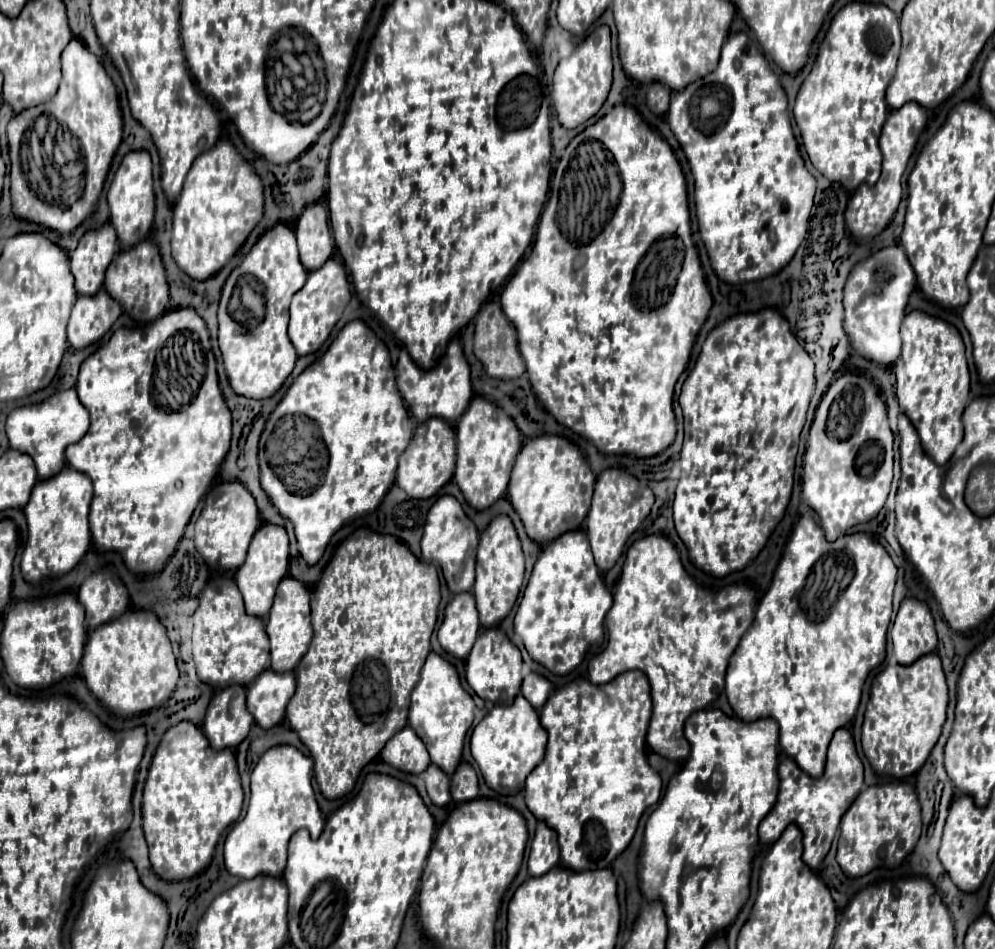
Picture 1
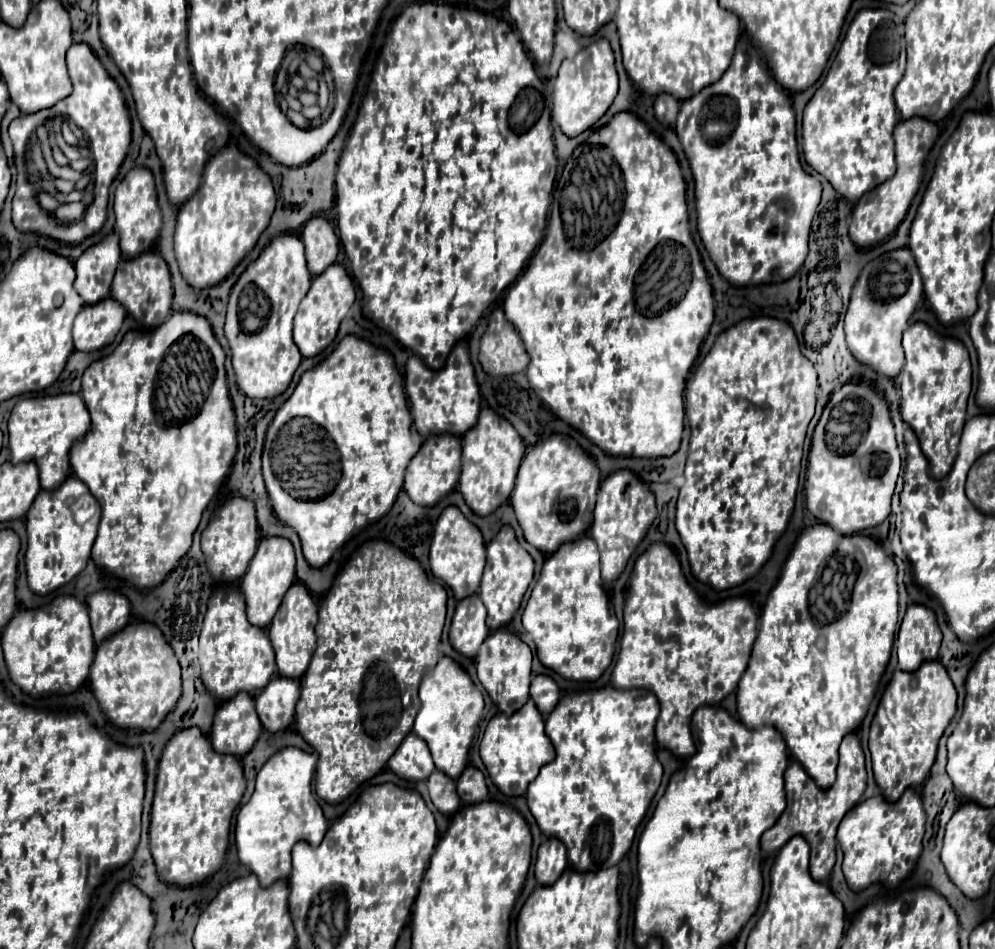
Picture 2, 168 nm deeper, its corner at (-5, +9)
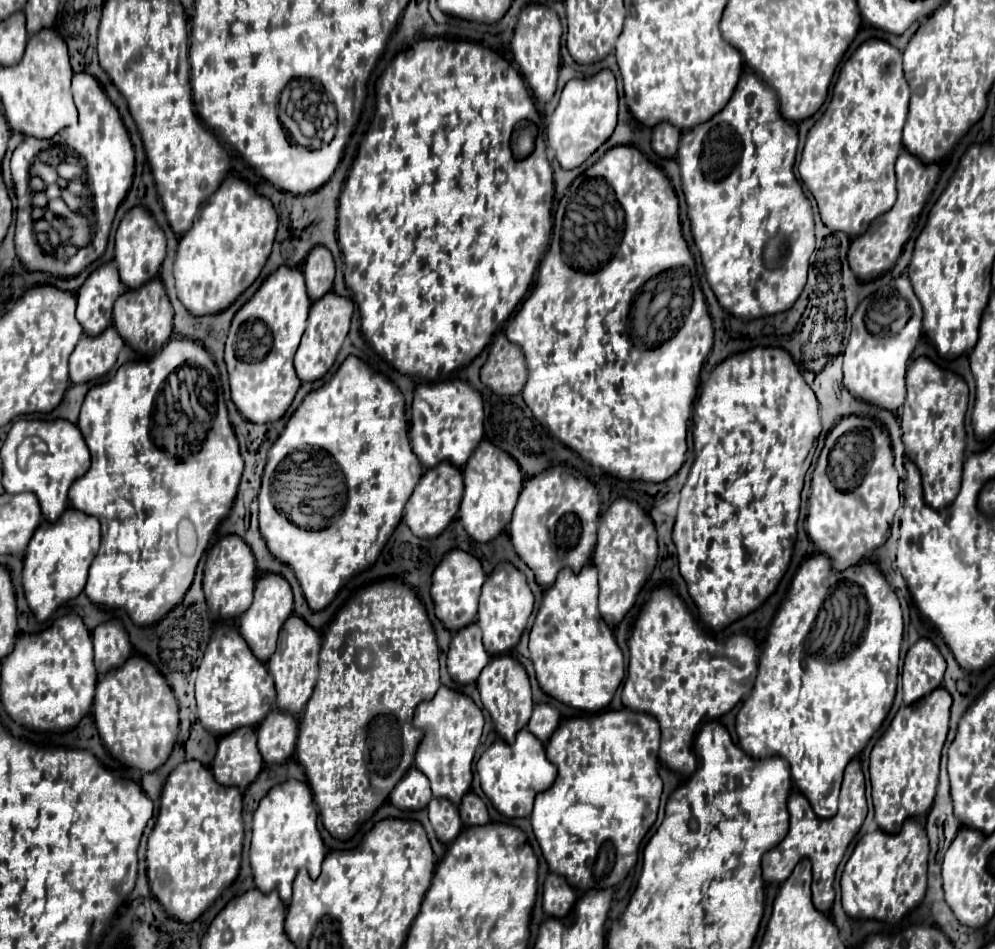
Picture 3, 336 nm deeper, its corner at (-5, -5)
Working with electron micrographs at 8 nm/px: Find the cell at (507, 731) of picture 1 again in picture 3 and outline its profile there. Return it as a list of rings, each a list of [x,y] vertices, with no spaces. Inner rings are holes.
[[[528,729],[516,735],[514,745],[508,745],[502,739],[498,739],[490,749],[482,753],[482,757],[476,763],[476,769],[480,775],[484,795],[492,801],[498,813],[510,819],[530,817],[534,797],[550,789],[556,779],[556,767],[546,759],[544,745],[538,739],[532,739],[532,733]]]

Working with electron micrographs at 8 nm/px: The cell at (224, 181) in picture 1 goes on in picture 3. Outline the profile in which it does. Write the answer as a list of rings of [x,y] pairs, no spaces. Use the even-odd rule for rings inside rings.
[[[232,177],[226,179],[220,185],[220,189],[208,197],[208,201],[200,209],[200,217],[194,221],[192,229],[178,243],[178,253],[174,261],[174,279],[176,279],[176,293],[182,305],[194,317],[214,315],[228,309],[258,279],[272,251],[276,225],[278,225],[278,215],[266,197],[258,195],[244,181]]]

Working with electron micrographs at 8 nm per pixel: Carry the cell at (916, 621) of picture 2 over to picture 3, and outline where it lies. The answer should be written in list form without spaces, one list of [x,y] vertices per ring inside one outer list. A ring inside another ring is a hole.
[[[920,639],[916,645],[912,645],[906,655],[902,673],[904,703],[912,705],[938,689],[942,685],[944,671],[946,661],[932,641]]]

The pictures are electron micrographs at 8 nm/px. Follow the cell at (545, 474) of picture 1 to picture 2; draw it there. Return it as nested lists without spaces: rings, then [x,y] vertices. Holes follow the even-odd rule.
[[[554,433],[526,447],[510,503],[530,545],[542,553],[554,553],[560,543],[574,541],[592,525],[592,509],[600,485],[594,459],[570,437]]]

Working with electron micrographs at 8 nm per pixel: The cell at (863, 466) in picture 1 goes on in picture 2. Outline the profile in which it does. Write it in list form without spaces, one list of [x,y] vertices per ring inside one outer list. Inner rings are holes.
[[[850,381],[834,391],[814,429],[812,447],[808,455],[808,475],[804,485],[806,507],[820,523],[830,525],[834,531],[842,535],[852,535],[854,531],[880,525],[890,515],[890,499],[894,495],[896,479],[900,475],[900,463],[902,461],[896,447],[894,425],[890,419],[886,399],[878,391],[874,391],[870,383]],[[844,399],[860,399],[866,405],[870,405],[870,419],[868,419],[868,431],[864,433],[856,451],[848,455],[836,455],[828,449],[824,437],[832,407]]]

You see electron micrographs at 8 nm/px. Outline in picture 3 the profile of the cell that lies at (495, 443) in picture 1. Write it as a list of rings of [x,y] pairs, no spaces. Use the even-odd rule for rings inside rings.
[[[484,441],[480,443],[480,447],[472,453],[472,459],[468,459],[468,463],[464,465],[464,499],[460,505],[460,521],[466,529],[466,533],[478,541],[478,543],[488,543],[494,537],[498,537],[502,531],[506,531],[510,517],[512,517],[512,509],[518,501],[518,495],[522,491],[522,483],[524,483],[524,475],[518,467],[518,463],[504,451],[500,451],[496,445]]]

